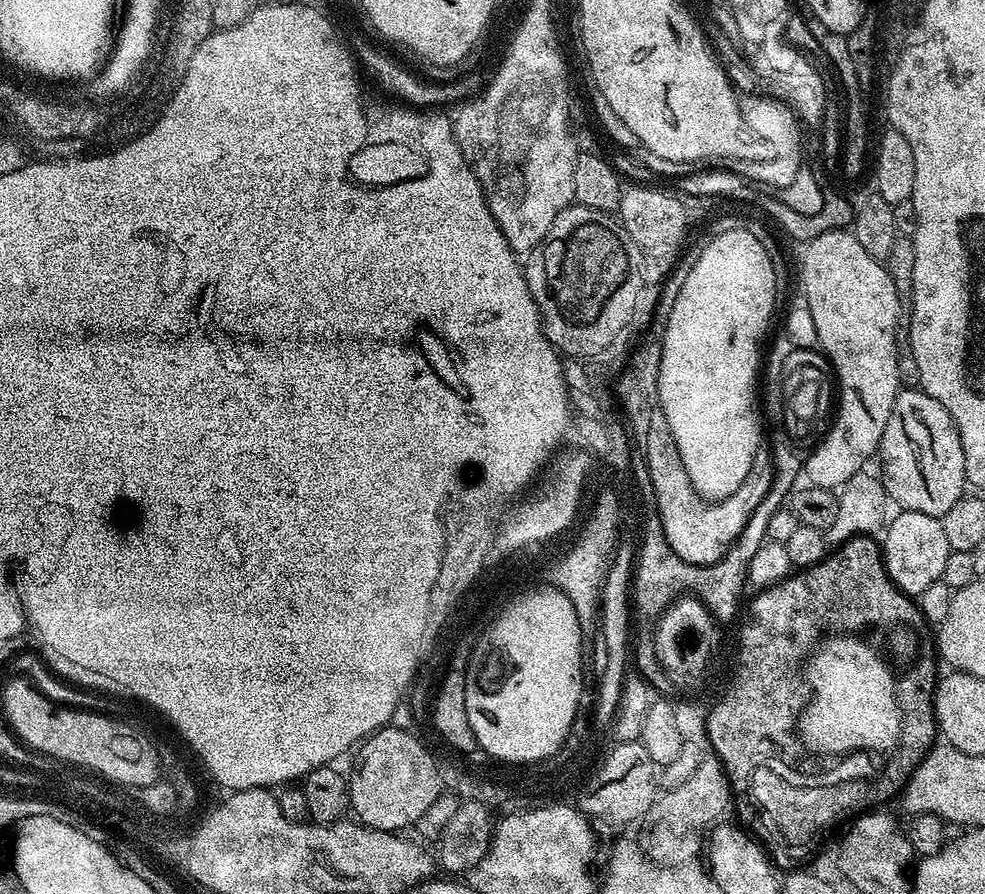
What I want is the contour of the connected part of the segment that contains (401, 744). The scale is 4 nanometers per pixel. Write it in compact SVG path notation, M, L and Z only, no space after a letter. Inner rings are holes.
M385 726L372 733L359 745L355 753L356 765L352 768L352 776L347 777L348 802L351 811L367 826L383 832L399 833L408 830L411 824L419 825L434 800L442 793L442 772L436 769L436 760L424 749L424 744L416 736L411 736L404 728Z

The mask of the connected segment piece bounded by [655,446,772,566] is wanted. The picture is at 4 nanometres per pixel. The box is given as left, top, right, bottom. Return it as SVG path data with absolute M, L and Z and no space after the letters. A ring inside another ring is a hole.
M762 446L756 451L756 457L750 466L750 474L746 474L742 486L738 486L738 490L727 496L725 500L708 503L703 499L656 500L655 511L660 514L662 530L666 534L666 542L670 542L670 550L674 550L678 558L697 566L719 565L720 559L735 544L738 534L746 530L746 522L750 522L750 514L754 514L762 498L766 498L771 481L772 454L767 447Z

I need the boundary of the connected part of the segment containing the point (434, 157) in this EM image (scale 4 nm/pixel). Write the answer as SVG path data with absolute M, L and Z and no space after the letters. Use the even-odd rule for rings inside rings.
M370 95L365 97L362 114L364 137L359 144L356 144L356 149L349 153L346 164L348 167L351 166L352 160L356 160L356 156L364 152L364 148L380 148L380 144L396 144L396 148L404 148L404 152L416 152L416 156L420 156L420 172L416 172L417 176L404 176L404 182L415 182L418 177L425 176L429 168L437 164L438 158L449 146L455 145L456 135L452 129L452 120L444 117L440 113L443 111L440 110L421 110L419 107L384 100L375 100Z

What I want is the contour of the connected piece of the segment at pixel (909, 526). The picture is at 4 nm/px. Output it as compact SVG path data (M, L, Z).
M903 510L897 513L896 517L892 516L887 521L886 531L883 533L884 565L901 592L907 592L909 596L916 598L922 590L926 590L926 586L930 586L930 582L943 577L946 558L953 551L950 542L946 542L946 530L942 530L941 517Z

